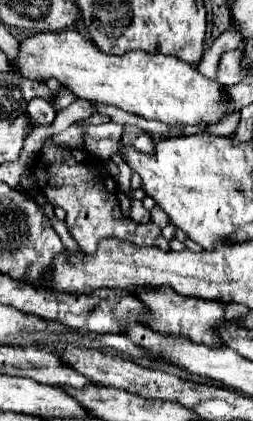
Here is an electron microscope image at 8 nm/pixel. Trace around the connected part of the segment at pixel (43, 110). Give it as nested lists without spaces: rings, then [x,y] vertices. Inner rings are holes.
[[[33,98],[27,106],[27,112],[33,116],[33,122],[41,124],[41,126],[49,126],[55,118],[55,110],[43,98]]]

